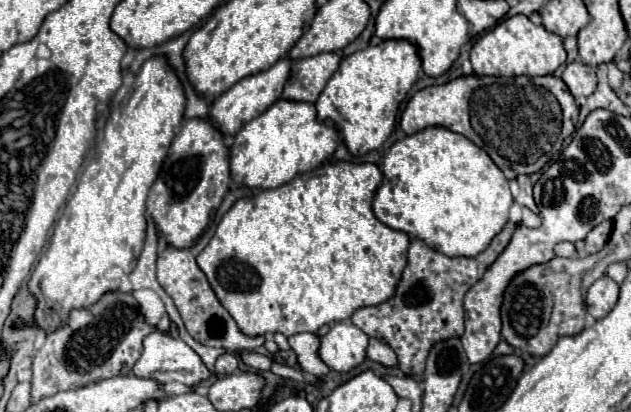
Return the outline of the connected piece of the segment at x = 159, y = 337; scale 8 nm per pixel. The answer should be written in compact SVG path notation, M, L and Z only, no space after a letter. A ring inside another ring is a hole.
M164 314L162 320L156 324L154 332L144 338L144 342L142 342L144 350L142 350L142 356L138 358L138 362L134 364L132 374L140 376L140 378L152 378L152 380L158 380L158 382L178 380L178 382L182 382L186 386L208 380L210 372L204 366L204 362L200 360L200 356L188 344L184 344L180 338L174 338L172 334L168 334L168 330L170 330L170 320Z

